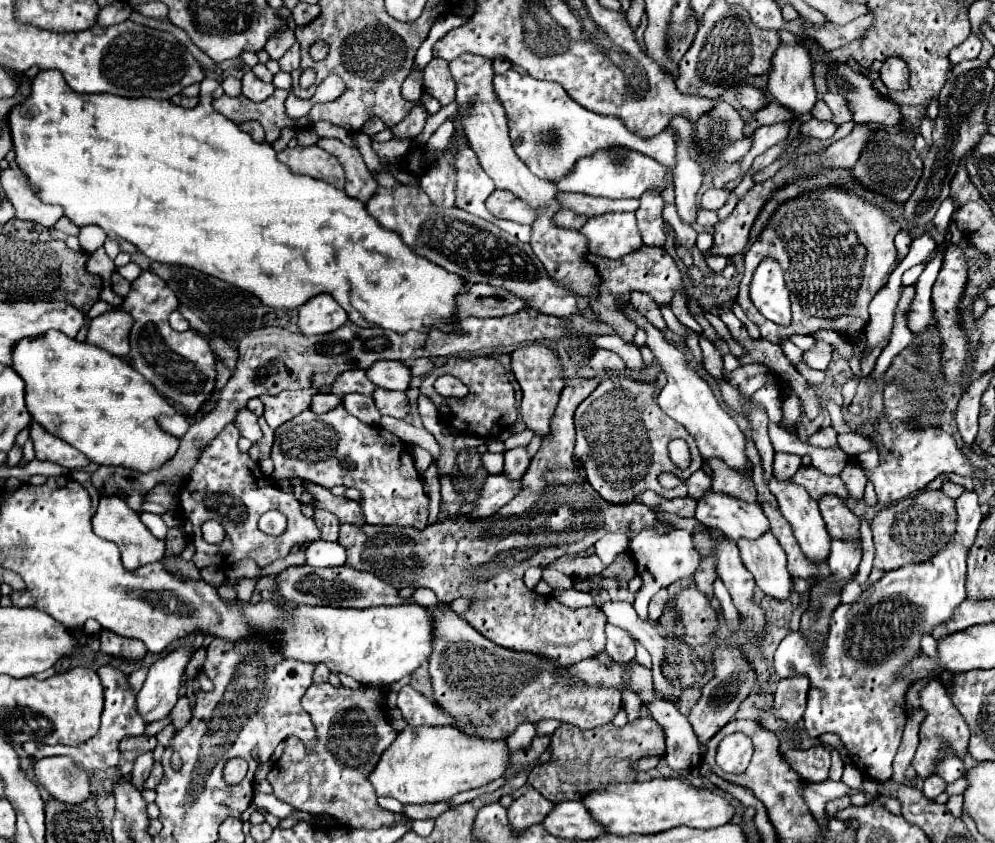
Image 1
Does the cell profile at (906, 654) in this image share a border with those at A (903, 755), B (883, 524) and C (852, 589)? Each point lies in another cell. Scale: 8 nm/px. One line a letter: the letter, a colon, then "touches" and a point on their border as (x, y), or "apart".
A: touches (898, 747)
B: touches (934, 551)
C: touches (853, 602)

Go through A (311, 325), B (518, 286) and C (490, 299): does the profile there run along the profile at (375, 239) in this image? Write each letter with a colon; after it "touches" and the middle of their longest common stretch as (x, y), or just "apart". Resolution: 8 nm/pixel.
A: touches (332, 298)
B: touches (411, 248)
C: touches (457, 302)

